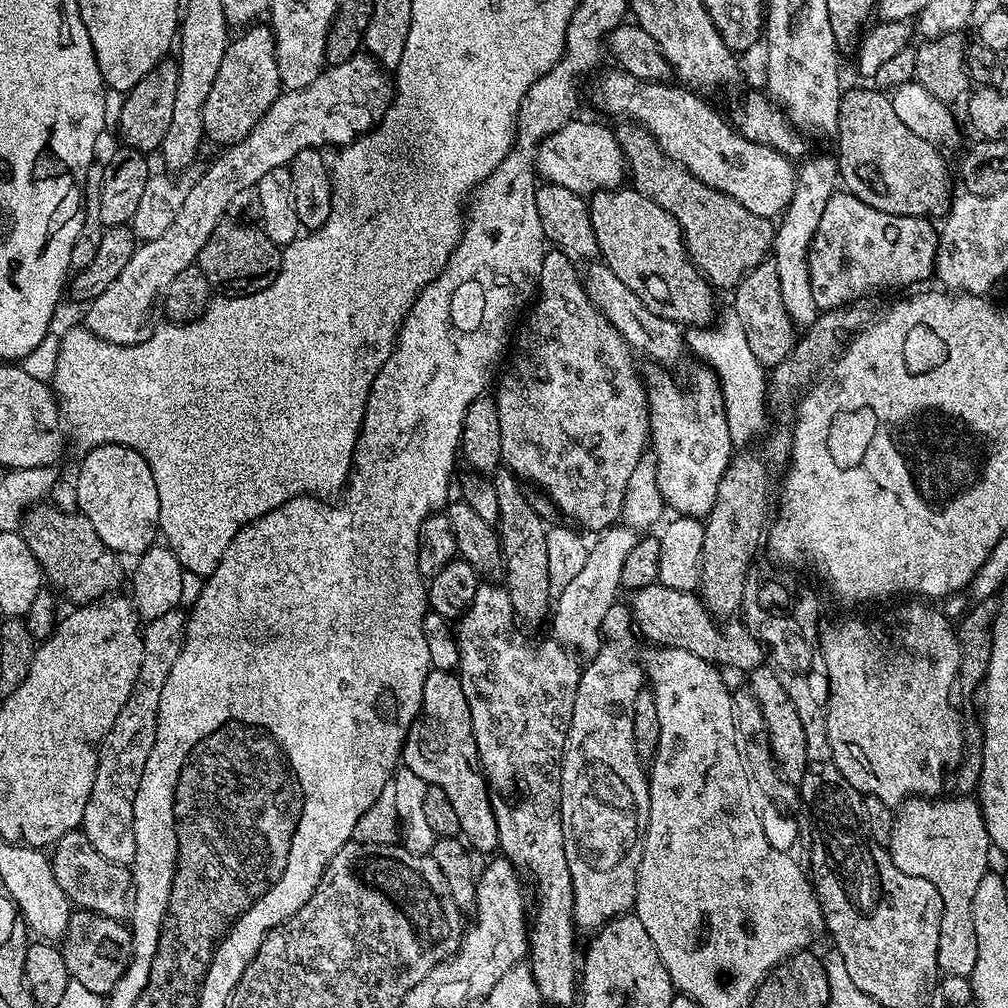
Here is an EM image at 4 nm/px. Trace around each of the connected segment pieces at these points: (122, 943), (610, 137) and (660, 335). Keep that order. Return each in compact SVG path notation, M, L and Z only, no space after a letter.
M76 910L64 931L62 951L69 977L104 998L122 979L124 969L132 959L132 929L124 920Z
M580 119L569 120L557 132L547 136L536 153L537 173L549 184L566 186L566 190L581 194L621 187L626 180L626 161L615 131L604 124Z
M603 262L592 263L596 264L590 265L588 272L586 268L586 275L583 277L584 289L588 291L588 297L592 299L596 309L624 335L629 348L637 353L645 352L650 359L656 360L652 362L676 360L683 354L684 348L686 352L685 329L681 325L656 316L654 310L647 308L642 298L638 298L638 294L634 294L634 290L630 290L630 286L626 286L626 282L622 282L622 278L618 278L618 274L614 274L614 270L610 270Z

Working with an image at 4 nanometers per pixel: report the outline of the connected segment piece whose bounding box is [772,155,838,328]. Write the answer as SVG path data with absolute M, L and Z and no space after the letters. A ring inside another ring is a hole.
M835 155L810 157L804 165L799 165L796 173L796 189L790 198L788 209L782 213L782 219L779 221L781 224L778 224L774 232L772 263L778 270L783 305L786 306L793 323L800 328L807 328L816 321L820 313L814 300L813 286L810 284L808 251L818 230L818 222L822 222L822 210L826 210L826 202L837 188L837 157Z

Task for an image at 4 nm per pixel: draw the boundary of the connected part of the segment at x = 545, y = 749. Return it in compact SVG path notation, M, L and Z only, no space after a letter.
M492 582L481 583L480 589L474 594L474 602L470 602L454 628L456 645L460 651L458 675L462 692L466 694L470 706L472 733L476 738L480 765L488 780L488 791L498 826L499 851L517 869L525 873L528 871L536 883L534 915L528 933L527 963L534 974L534 982L538 982L541 1001L568 1004L578 996L578 929L574 920L574 886L570 882L570 862L566 862L560 813L560 767L564 761L570 718L574 714L574 694L578 694L582 660L571 648L565 648L555 638L544 640L541 644L531 644L524 637L525 629L517 621L507 587L500 585L499 588L496 584L488 583Z

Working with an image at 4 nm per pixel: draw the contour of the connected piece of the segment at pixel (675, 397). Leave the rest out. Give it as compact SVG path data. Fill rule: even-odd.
M656 366L652 373L647 373L646 387L648 389L648 435L650 437L650 452L656 458L656 477L658 478L658 490L662 494L665 505L669 509L673 508L673 513L681 516L694 516L697 518L707 517L714 506L714 498L718 494L718 482L722 482L722 474L726 474L726 466L731 462L734 449L732 447L732 439L730 438L730 426L726 418L726 410L724 409L724 395L720 389L720 379L717 378L715 372L711 368L701 367L701 372L696 376L696 385L693 386L692 392L683 392L680 384L668 372L663 372L663 367Z

